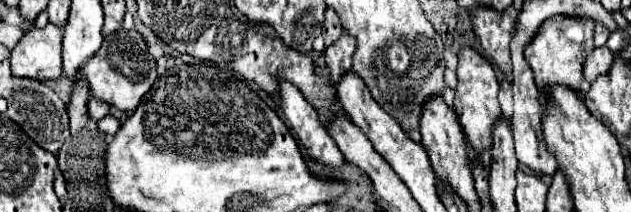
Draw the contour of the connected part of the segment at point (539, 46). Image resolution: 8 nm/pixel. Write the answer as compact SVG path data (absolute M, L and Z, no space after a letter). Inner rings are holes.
M550 17L548 21L542 23L538 35L534 41L526 47L524 59L528 61L530 69L534 71L536 85L542 93L548 93L552 85L566 85L574 91L582 89L584 75L582 75L582 65L584 59L594 51L594 25L592 21L580 21L572 17Z

